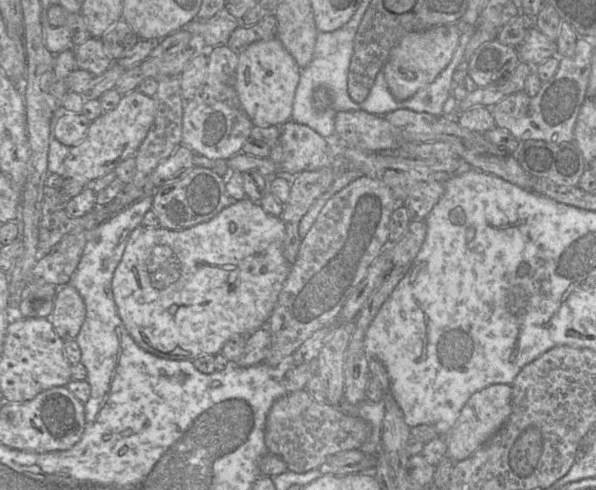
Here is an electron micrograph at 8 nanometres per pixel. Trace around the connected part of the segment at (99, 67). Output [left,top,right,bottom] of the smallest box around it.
[72,37,114,76]

